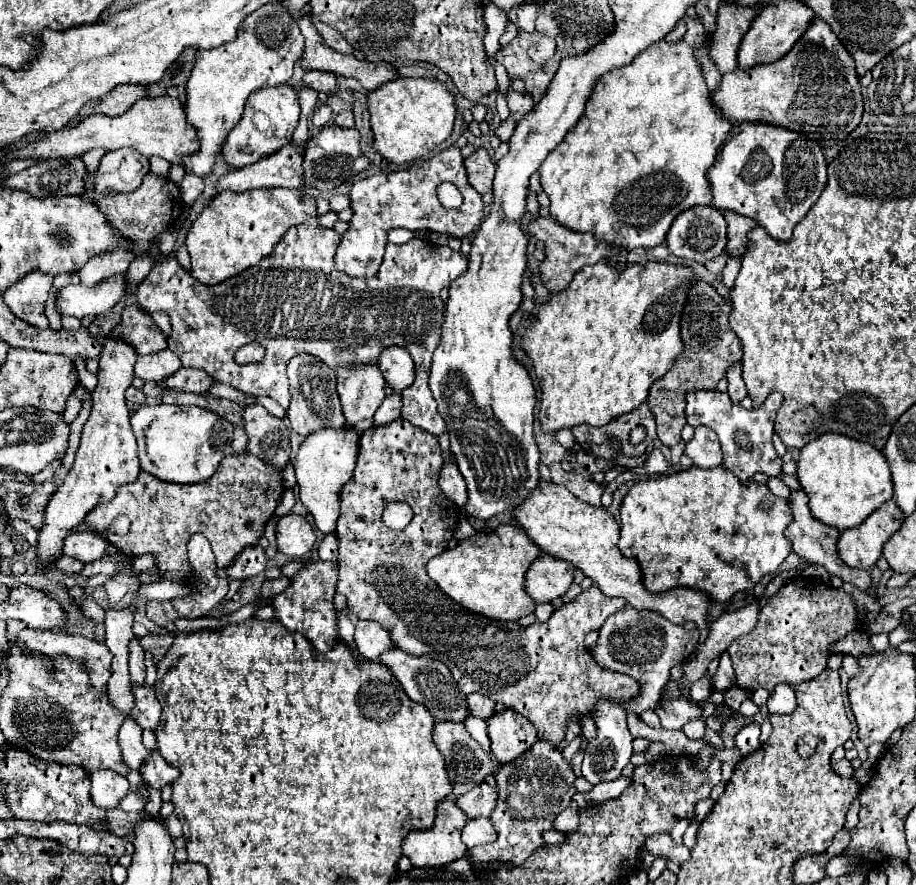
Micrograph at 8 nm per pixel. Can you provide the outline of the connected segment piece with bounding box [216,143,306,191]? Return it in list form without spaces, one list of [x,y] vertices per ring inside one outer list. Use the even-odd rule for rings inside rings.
[[[288,143],[280,151],[260,159],[254,165],[244,169],[230,171],[220,177],[216,191],[232,189],[232,191],[248,191],[262,187],[284,187],[284,189],[304,189],[302,181],[302,157],[306,147],[298,147]]]

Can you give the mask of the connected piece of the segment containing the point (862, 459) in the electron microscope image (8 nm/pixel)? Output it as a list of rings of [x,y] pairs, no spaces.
[[[824,433],[810,441],[798,457],[796,477],[808,495],[808,507],[816,519],[840,531],[860,525],[874,509],[892,499],[892,475],[882,451],[856,439]]]

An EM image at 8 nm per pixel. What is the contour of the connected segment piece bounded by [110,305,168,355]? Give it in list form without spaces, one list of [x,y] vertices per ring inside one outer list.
[[[128,305],[122,311],[122,319],[110,331],[110,337],[114,337],[116,341],[126,341],[134,347],[138,355],[158,353],[168,347],[162,329],[152,321],[152,317],[146,311],[138,309],[136,305]]]

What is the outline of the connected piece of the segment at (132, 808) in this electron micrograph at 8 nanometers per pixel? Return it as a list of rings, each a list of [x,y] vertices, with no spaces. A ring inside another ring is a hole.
[[[142,785],[142,787],[138,787],[138,792],[130,791],[130,793],[127,794],[126,799],[120,802],[120,807],[128,812],[143,811],[146,805],[147,790],[148,786]]]

